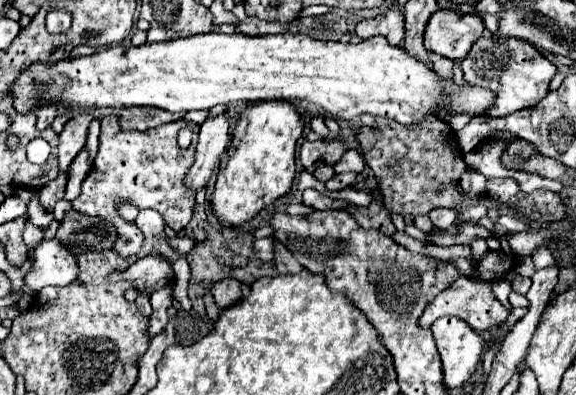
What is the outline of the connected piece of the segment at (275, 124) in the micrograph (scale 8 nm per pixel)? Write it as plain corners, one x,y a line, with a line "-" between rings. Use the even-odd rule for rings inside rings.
291,101
249,103
239,115
233,139
221,157
211,205
221,225
237,227
253,219
265,205
283,197
295,179
295,145
303,135
303,117

